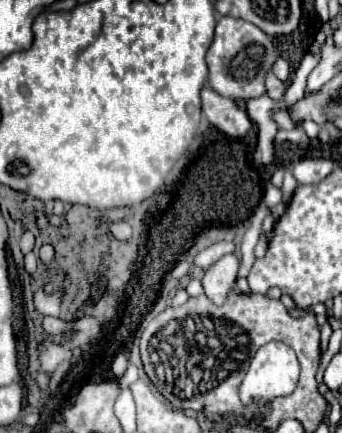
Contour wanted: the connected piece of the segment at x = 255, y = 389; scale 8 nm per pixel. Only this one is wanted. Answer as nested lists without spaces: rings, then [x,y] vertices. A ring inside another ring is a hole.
[[[270,341],[266,345],[262,345],[254,359],[250,361],[250,367],[246,371],[246,377],[242,379],[238,391],[240,391],[240,401],[242,405],[250,405],[256,403],[260,407],[268,405],[268,401],[274,401],[276,397],[282,397],[286,393],[292,393],[296,389],[298,383],[298,375],[300,375],[300,363],[296,359],[296,353],[292,347],[288,347],[286,343],[280,341]]]

